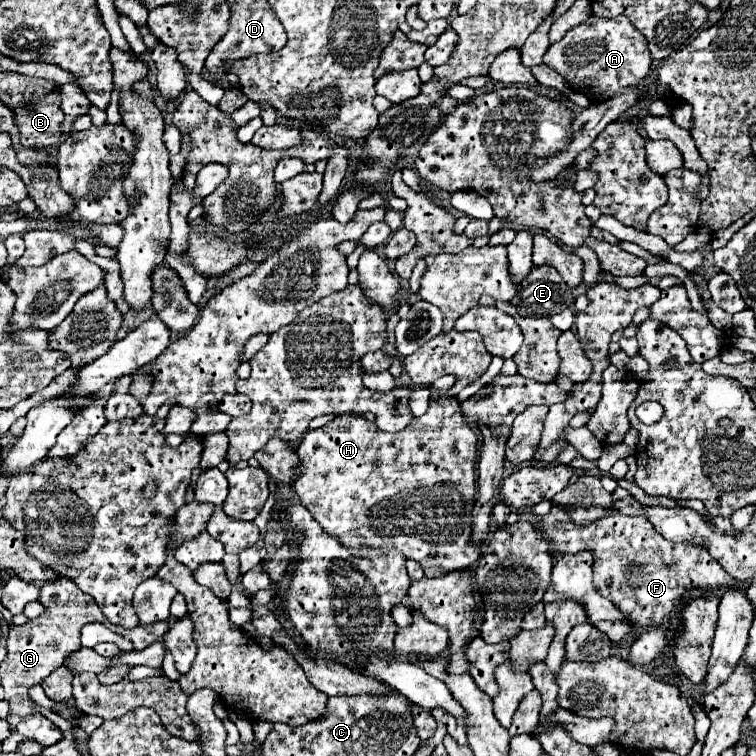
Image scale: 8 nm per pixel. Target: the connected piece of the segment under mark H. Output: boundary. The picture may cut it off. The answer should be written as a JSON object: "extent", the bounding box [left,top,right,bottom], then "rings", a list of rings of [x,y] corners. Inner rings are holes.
{"extent":[293,398,481,578],"rings":[[[455,398],[431,402],[423,416],[413,418],[413,422],[397,434],[381,432],[375,422],[369,422],[359,414],[339,414],[323,428],[309,430],[303,436],[297,448],[299,466],[293,490],[321,528],[339,536],[339,542],[347,548],[357,550],[361,546],[373,546],[383,552],[397,548],[405,558],[417,560],[427,578],[437,578],[453,570],[463,570],[481,556],[481,546],[471,542],[471,510],[477,493],[477,452],[477,436],[465,422]],[[419,488],[425,488],[427,496],[397,496]]]}

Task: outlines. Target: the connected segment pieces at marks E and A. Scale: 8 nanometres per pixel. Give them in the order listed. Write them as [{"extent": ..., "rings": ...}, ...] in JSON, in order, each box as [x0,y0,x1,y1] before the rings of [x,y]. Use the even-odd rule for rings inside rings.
[{"extent":[511,266,575,316],"rings":[[[533,266],[511,302],[521,316],[553,316],[573,306],[575,296],[553,266]]]},{"extent":[543,16,651,104],"rings":[[[591,16],[587,22],[571,28],[563,40],[551,44],[543,62],[563,74],[573,90],[599,104],[615,96],[621,88],[637,86],[651,68],[651,54],[645,36],[625,16],[611,20]]]}]

